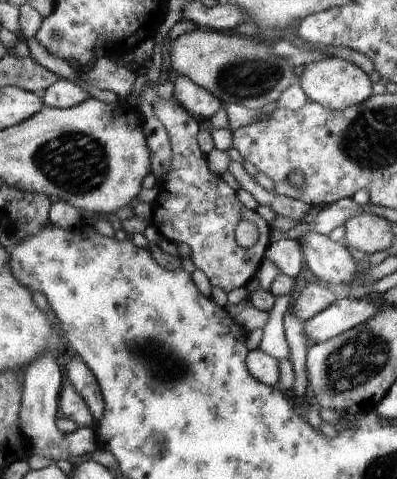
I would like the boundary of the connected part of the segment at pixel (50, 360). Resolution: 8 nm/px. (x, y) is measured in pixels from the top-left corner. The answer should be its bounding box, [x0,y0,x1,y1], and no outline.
[20,353,98,460]

